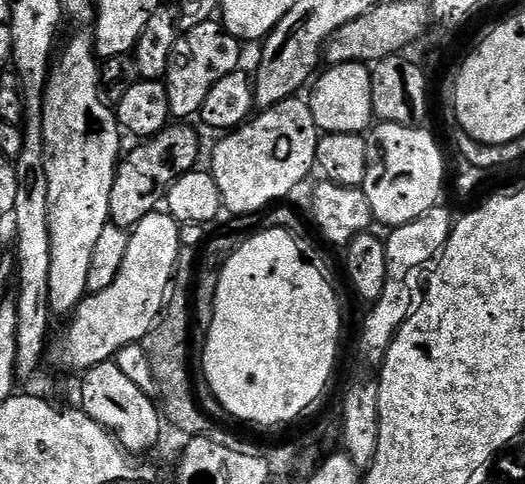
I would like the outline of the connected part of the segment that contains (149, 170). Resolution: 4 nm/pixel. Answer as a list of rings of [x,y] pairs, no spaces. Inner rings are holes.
[[[173,123],[152,139],[138,144],[117,166],[116,179],[111,187],[110,222],[119,228],[132,230],[143,217],[156,210],[164,200],[169,184],[183,173],[198,166],[199,137],[187,123]]]

